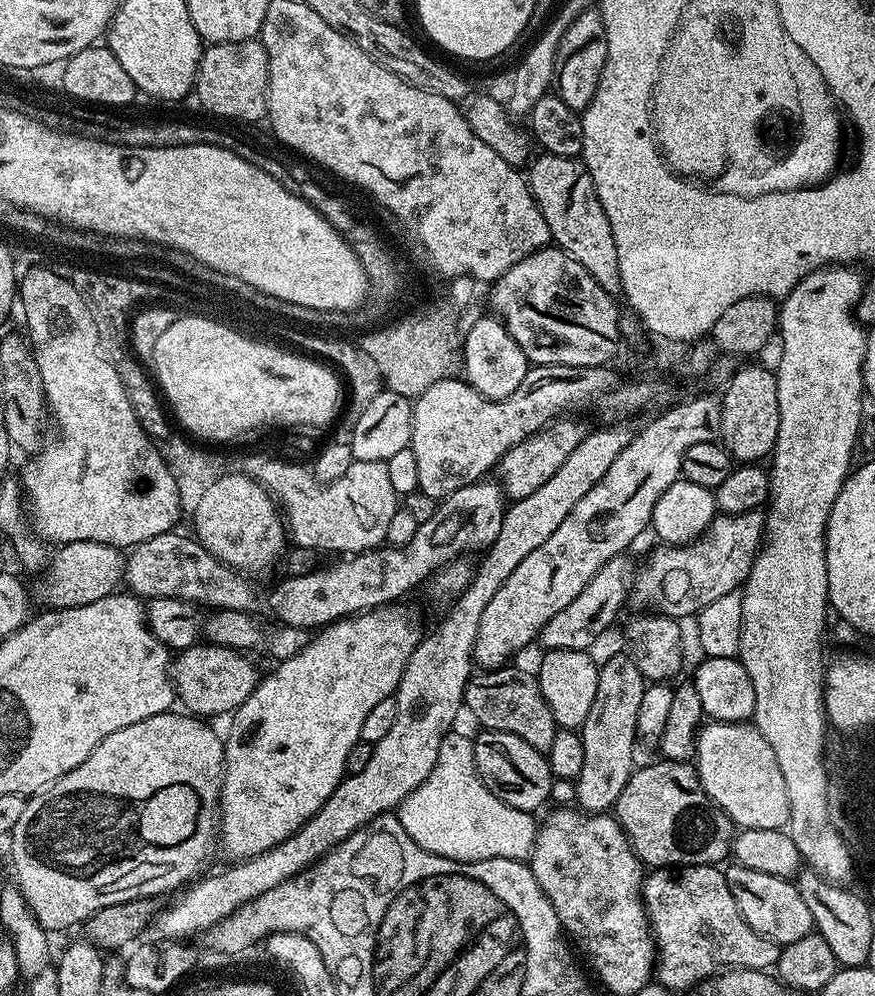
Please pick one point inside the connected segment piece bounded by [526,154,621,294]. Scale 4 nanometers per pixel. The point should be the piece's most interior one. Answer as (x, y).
(561, 185)

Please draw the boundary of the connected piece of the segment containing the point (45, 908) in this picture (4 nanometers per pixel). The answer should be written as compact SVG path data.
M176 711L154 714L154 718L142 718L142 722L134 722L134 726L114 730L114 734L102 738L102 742L90 753L86 762L49 784L43 792L33 795L25 803L22 818L10 833L12 864L16 867L14 882L26 898L30 910L34 910L34 918L38 918L38 922L50 934L56 934L63 928L72 928L75 924L83 925L93 914L106 906L141 898L160 898L163 892L175 893L189 882L195 881L205 871L204 863L211 858L212 851L217 851L220 835L220 795L224 785L224 740L221 733L219 736L208 725L211 723L183 711Z

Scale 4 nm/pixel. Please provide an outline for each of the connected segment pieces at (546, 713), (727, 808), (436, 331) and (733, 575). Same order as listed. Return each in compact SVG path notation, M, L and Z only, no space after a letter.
M512 667L493 668L473 675L464 691L464 708L472 711L481 729L514 734L530 742L534 750L546 754L550 746L554 746L554 734L558 730L555 716L543 697L537 677L524 668Z
M708 722L696 733L694 767L704 793L732 819L737 829L783 829L790 814L786 778L778 770L778 758L755 723Z
M408 310L405 316L398 317L393 324L388 324L385 328L373 327L365 336L368 337L362 341L364 352L374 358L383 387L394 394L409 398L420 396L430 390L434 382L455 377L462 364L462 336L458 332L458 324L452 324L452 316L444 316L444 312Z
M763 511L743 512L742 514L716 515L710 526L698 540L687 546L656 546L656 549L640 564L635 573L635 585L631 590L631 599L641 604L641 609L655 610L661 616L673 618L695 617L704 607L715 602L723 595L733 595L748 579L754 566L754 558L760 553L760 545L764 538L766 516Z

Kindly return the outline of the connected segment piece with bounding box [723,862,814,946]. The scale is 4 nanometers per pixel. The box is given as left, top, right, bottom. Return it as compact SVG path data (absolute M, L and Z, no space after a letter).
M735 862L729 863L727 867L723 869L723 873L730 886L730 894L734 894L734 902L738 902L742 918L746 918L748 925L758 935L783 946L798 942L798 938L806 938L809 932L813 931L810 906L802 902L802 894L798 894L791 879L774 874L762 874L762 870L750 870Z

